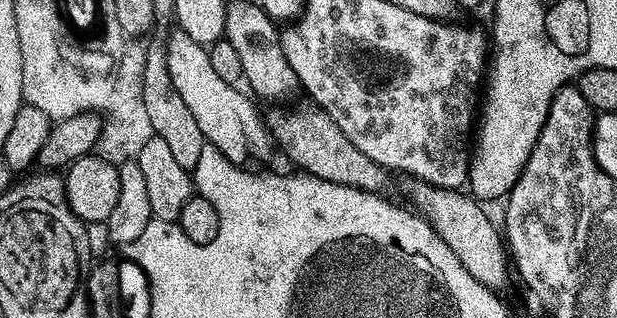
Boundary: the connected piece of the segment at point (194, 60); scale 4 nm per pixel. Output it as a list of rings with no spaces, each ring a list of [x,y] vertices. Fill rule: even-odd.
[[[178,30],[172,32],[172,36],[165,40],[167,49],[165,62],[169,70],[169,78],[173,78],[173,86],[177,86],[177,94],[181,94],[185,106],[189,106],[197,126],[201,126],[204,141],[212,144],[217,150],[221,150],[221,154],[225,158],[229,158],[229,162],[240,166],[246,165],[248,163],[246,160],[265,159],[270,152],[273,152],[273,141],[264,117],[261,112],[259,116],[258,110],[255,109],[256,101],[246,91],[238,92],[240,89],[236,85],[221,82],[221,77],[216,74],[213,65],[209,62],[209,54],[204,45],[193,42],[193,38],[189,38],[189,34]]]

